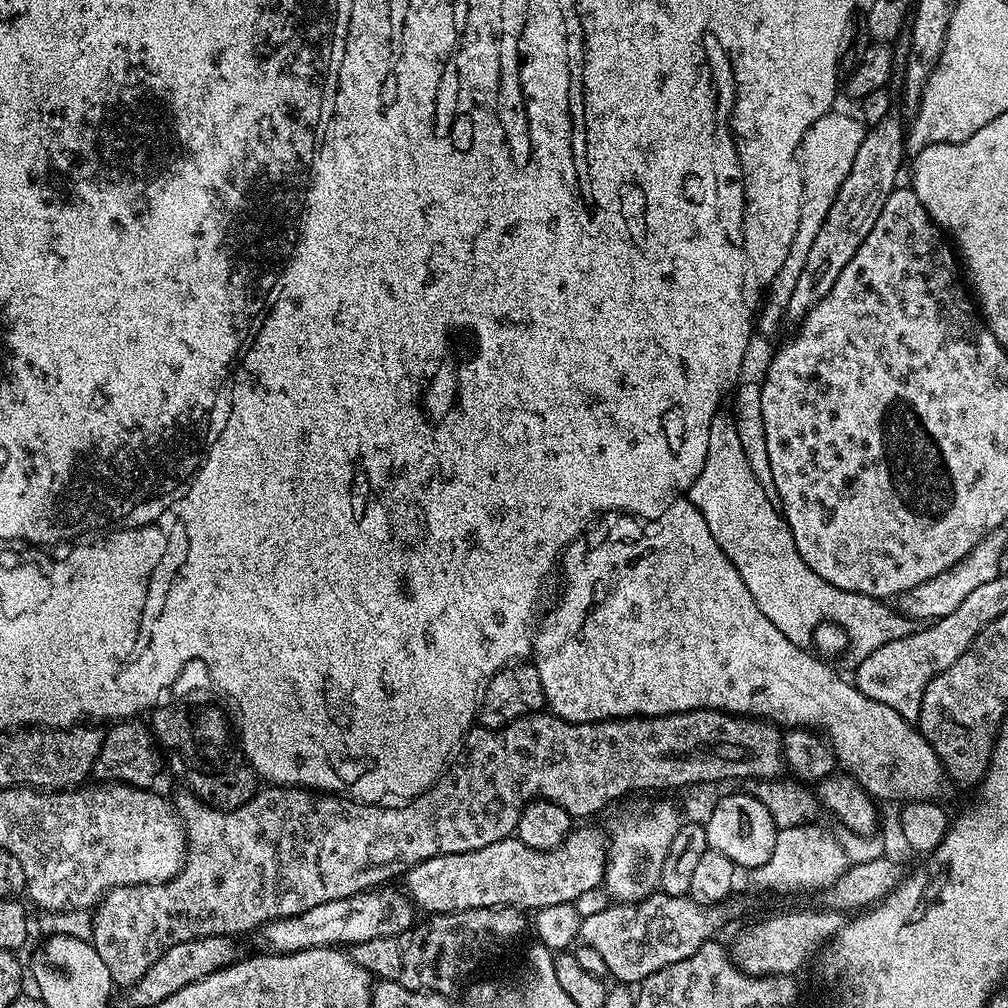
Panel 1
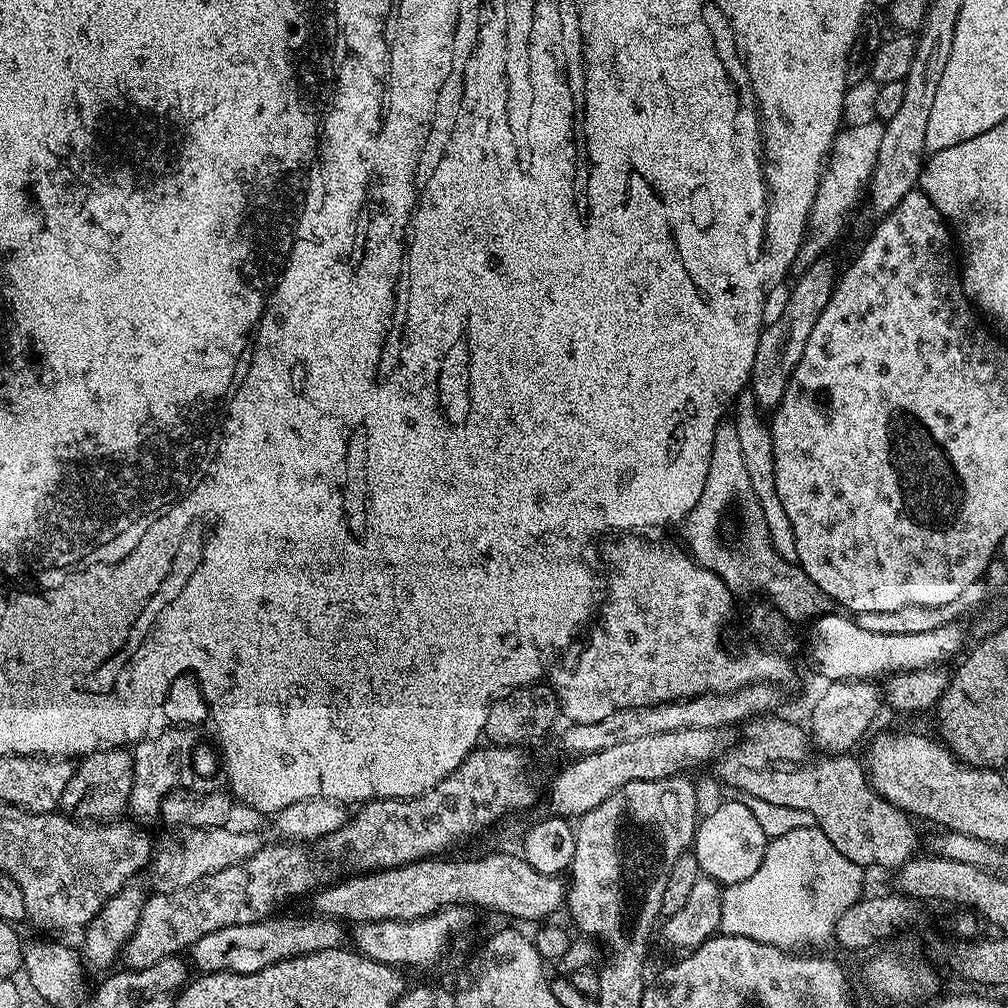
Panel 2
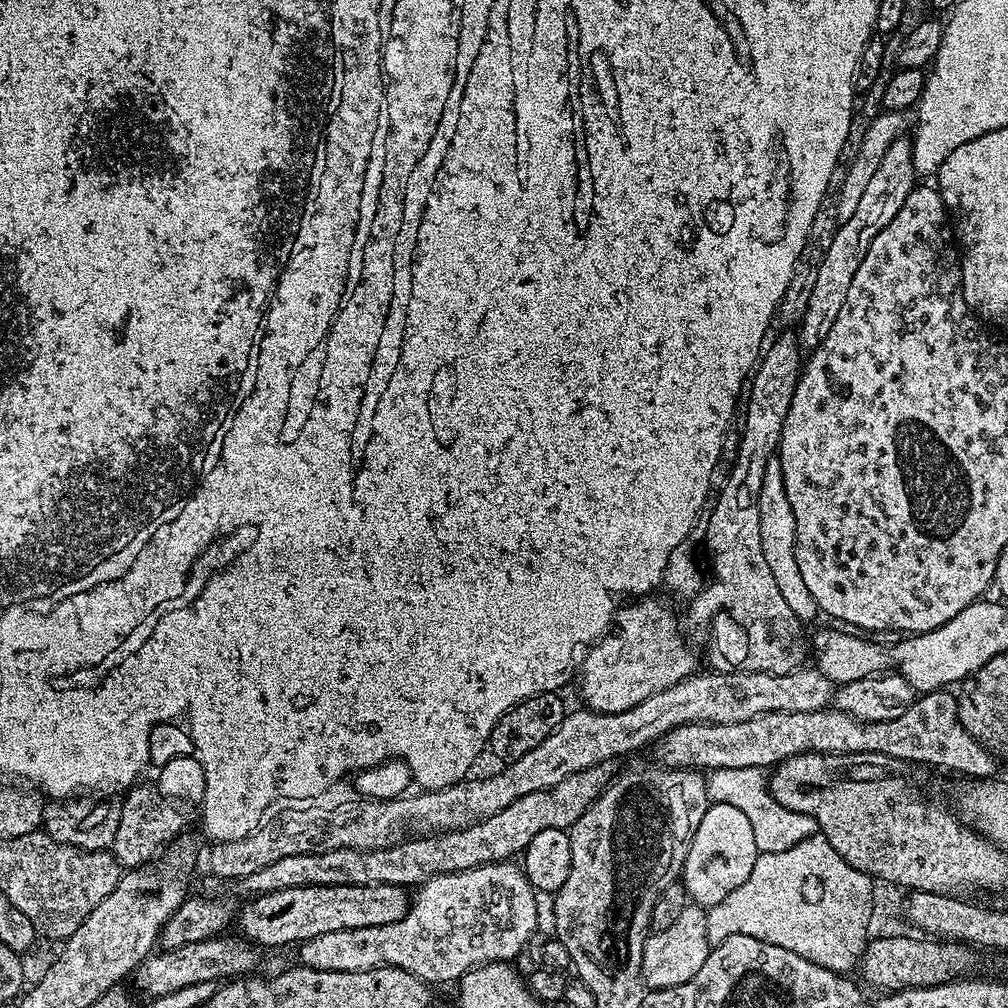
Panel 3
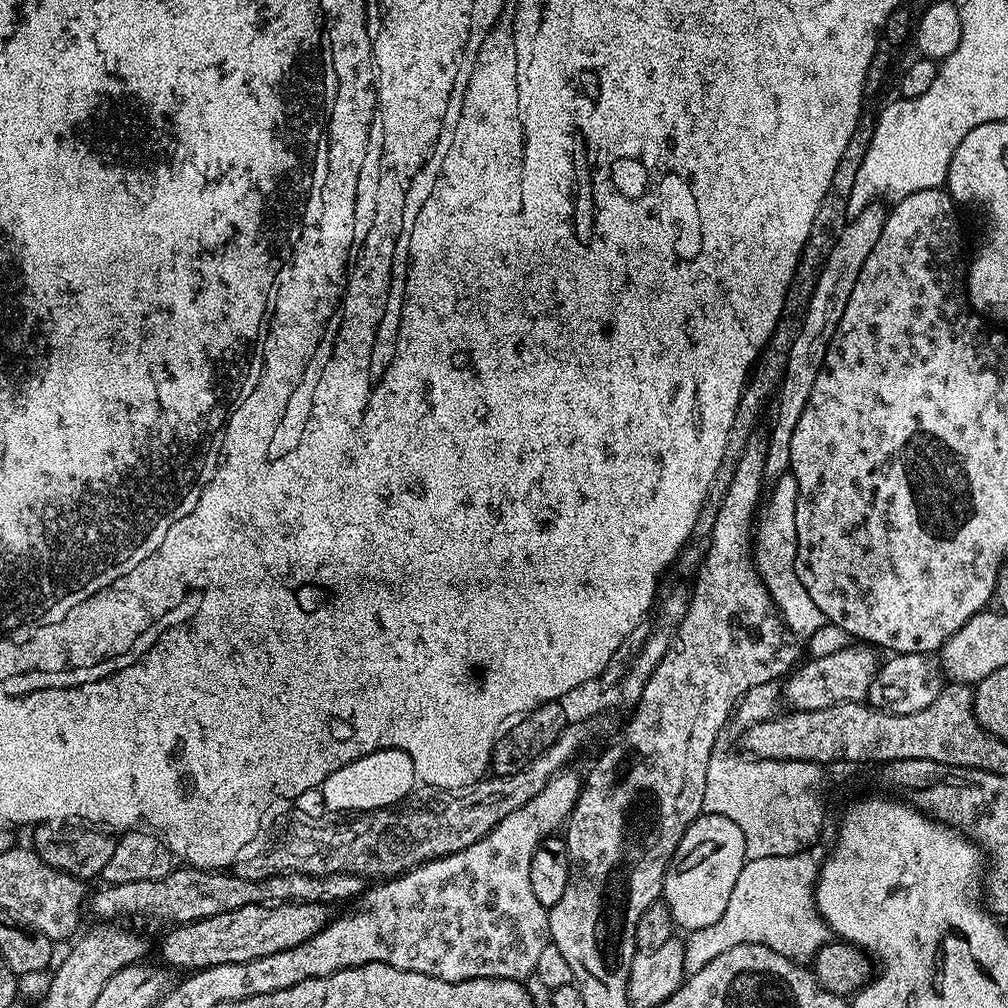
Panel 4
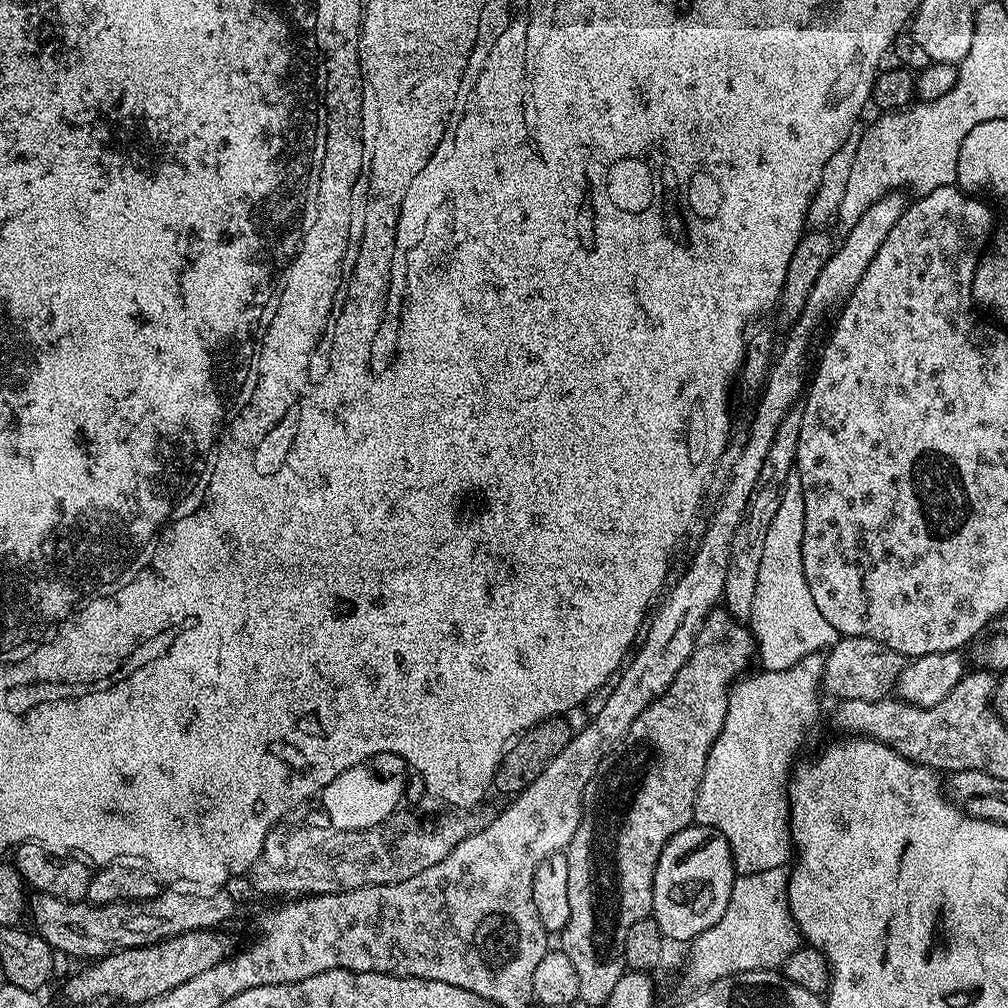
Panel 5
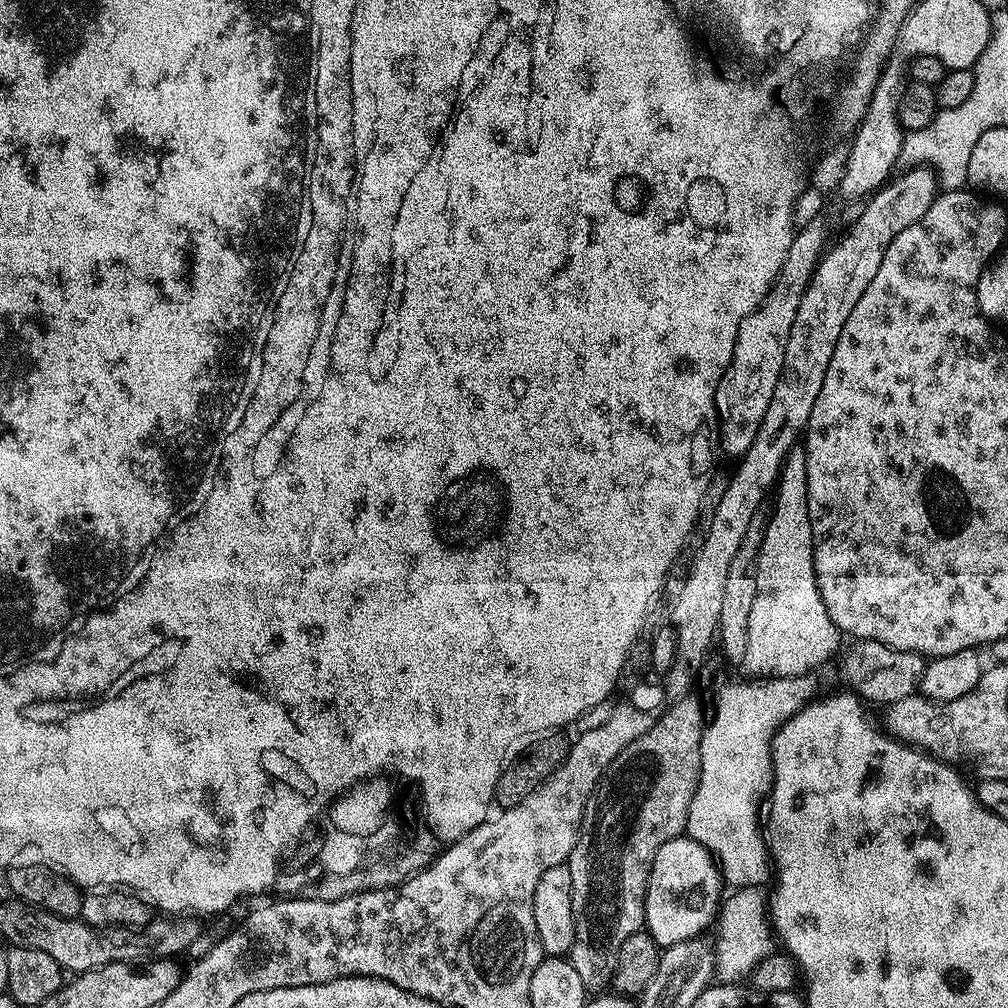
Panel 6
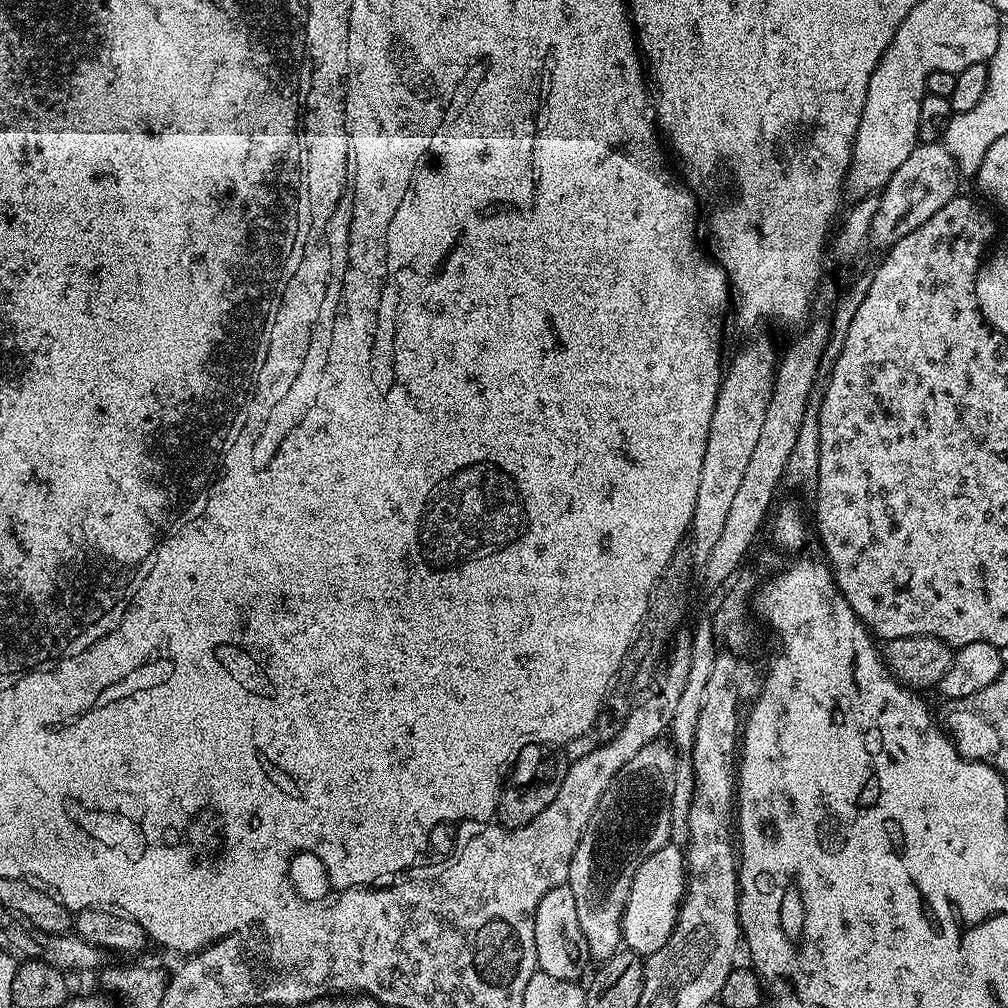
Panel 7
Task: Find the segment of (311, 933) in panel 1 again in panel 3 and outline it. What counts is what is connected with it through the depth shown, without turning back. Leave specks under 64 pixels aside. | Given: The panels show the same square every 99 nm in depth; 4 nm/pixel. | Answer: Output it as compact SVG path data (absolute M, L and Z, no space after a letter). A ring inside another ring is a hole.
M228 935L211 936L209 940L190 942L186 946L160 950L147 956L134 973L137 990L145 992L143 995L148 998L165 996L174 994L174 990L182 990L182 986L198 982L228 982L233 978L244 978L255 973L252 971L260 964L261 949L239 935Z

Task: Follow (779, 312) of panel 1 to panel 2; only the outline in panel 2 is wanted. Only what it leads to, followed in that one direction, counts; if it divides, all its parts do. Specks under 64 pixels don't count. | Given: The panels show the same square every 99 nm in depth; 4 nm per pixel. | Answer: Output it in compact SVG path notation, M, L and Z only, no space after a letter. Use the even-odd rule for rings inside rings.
M871 123L856 124L853 128L845 127L836 134L836 140L832 143L814 194L814 202L808 215L808 231L805 232L804 240L800 243L800 249L792 263L797 273L806 271L814 261L821 259L827 253L824 251L835 242L848 214L856 204L856 199L859 196L861 199L865 191L878 158L878 142L882 131L879 123Z

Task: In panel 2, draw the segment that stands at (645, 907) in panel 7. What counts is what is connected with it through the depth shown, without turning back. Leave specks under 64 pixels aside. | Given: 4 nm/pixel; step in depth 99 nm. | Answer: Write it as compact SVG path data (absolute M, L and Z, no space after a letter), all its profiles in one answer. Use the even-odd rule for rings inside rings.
M736 799L718 805L705 820L703 817L696 825L694 851L700 871L721 886L750 878L758 870L770 841L762 826L758 826L758 818L754 818L754 814L750 814L744 805L743 799Z

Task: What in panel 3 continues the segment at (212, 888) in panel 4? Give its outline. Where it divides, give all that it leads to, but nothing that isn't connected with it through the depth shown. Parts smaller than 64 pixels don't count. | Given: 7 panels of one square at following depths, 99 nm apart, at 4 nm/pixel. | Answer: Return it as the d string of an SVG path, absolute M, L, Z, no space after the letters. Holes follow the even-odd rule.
M611 763L590 766L578 774L570 774L570 778L562 778L558 786L550 786L546 790L534 790L534 794L526 794L526 798L518 798L518 802L510 802L506 810L498 810L490 818L478 822L469 828L459 828L454 832L437 832L435 834L420 834L411 840L405 838L399 844L390 848L379 848L373 852L358 850L357 848L335 848L325 852L311 852L310 854L286 854L286 858L278 858L278 862L270 862L270 866L262 866L254 874L244 877L242 887L248 894L273 892L283 888L305 888L311 884L318 886L378 886L390 884L411 889L413 886L425 884L430 878L441 876L447 872L461 872L471 868L481 868L484 864L498 864L511 861L523 853L526 846L530 846L534 834L541 830L555 828L571 829L573 824L586 814L586 810L604 793L604 788L612 781L614 769Z

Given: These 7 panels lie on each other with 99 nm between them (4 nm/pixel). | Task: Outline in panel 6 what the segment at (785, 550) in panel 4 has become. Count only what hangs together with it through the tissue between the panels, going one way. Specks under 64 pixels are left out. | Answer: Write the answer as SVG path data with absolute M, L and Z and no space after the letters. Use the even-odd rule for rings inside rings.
M797 446L786 454L774 489L776 501L772 504L772 513L768 516L760 537L760 549L756 555L756 593L754 604L750 606L748 622L748 641L743 671L752 678L786 678L787 676L807 676L815 673L819 664L824 664L840 648L842 633L833 620L828 617L826 606L820 597L814 574L814 554L812 553L812 527L808 509L808 491L806 490L806 450Z

